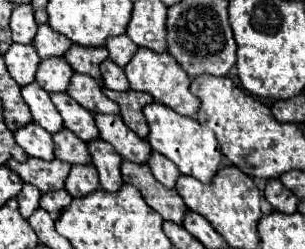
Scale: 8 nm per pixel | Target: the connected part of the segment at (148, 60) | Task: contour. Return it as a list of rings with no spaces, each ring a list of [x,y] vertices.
[[[138,49],[138,53],[132,57],[130,65],[124,67],[124,71],[134,91],[150,93],[158,103],[170,107],[172,111],[186,117],[196,117],[200,101],[190,93],[190,79],[182,71],[182,67],[174,61],[174,57],[170,57],[170,53],[154,53],[150,49]]]

